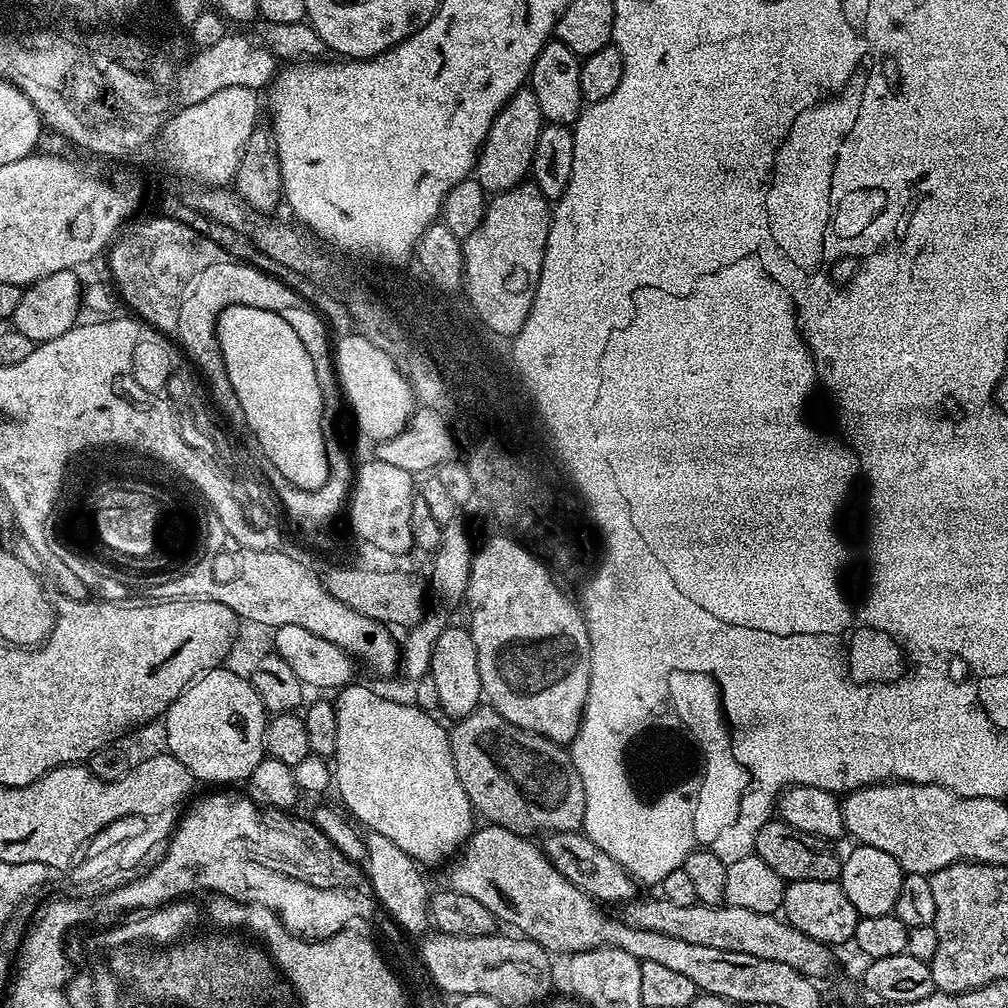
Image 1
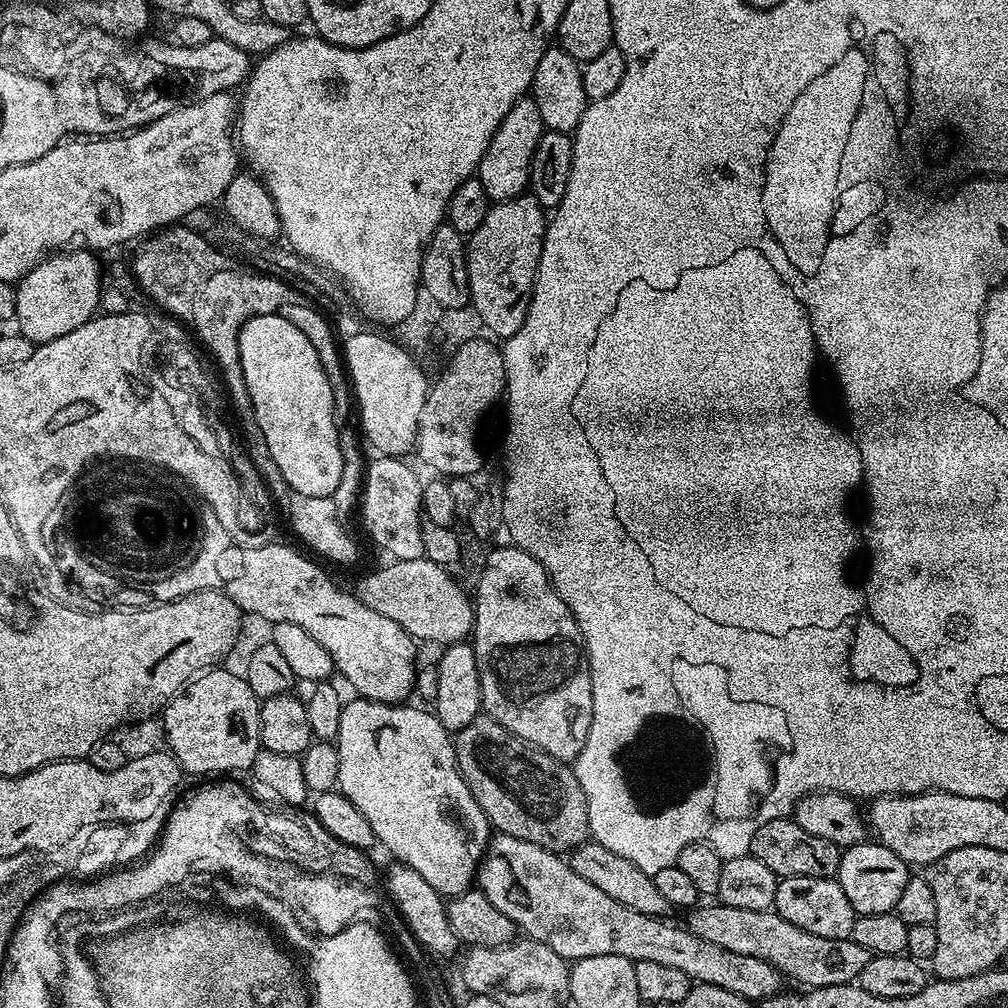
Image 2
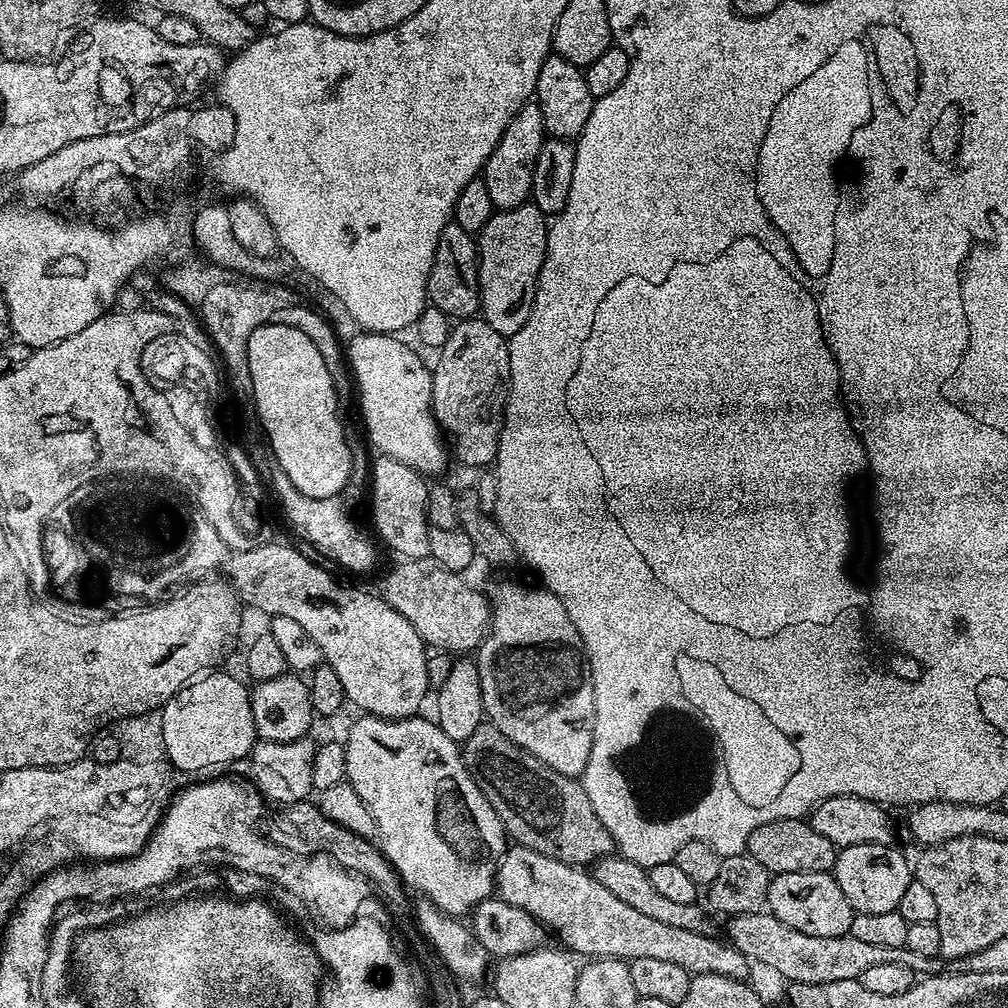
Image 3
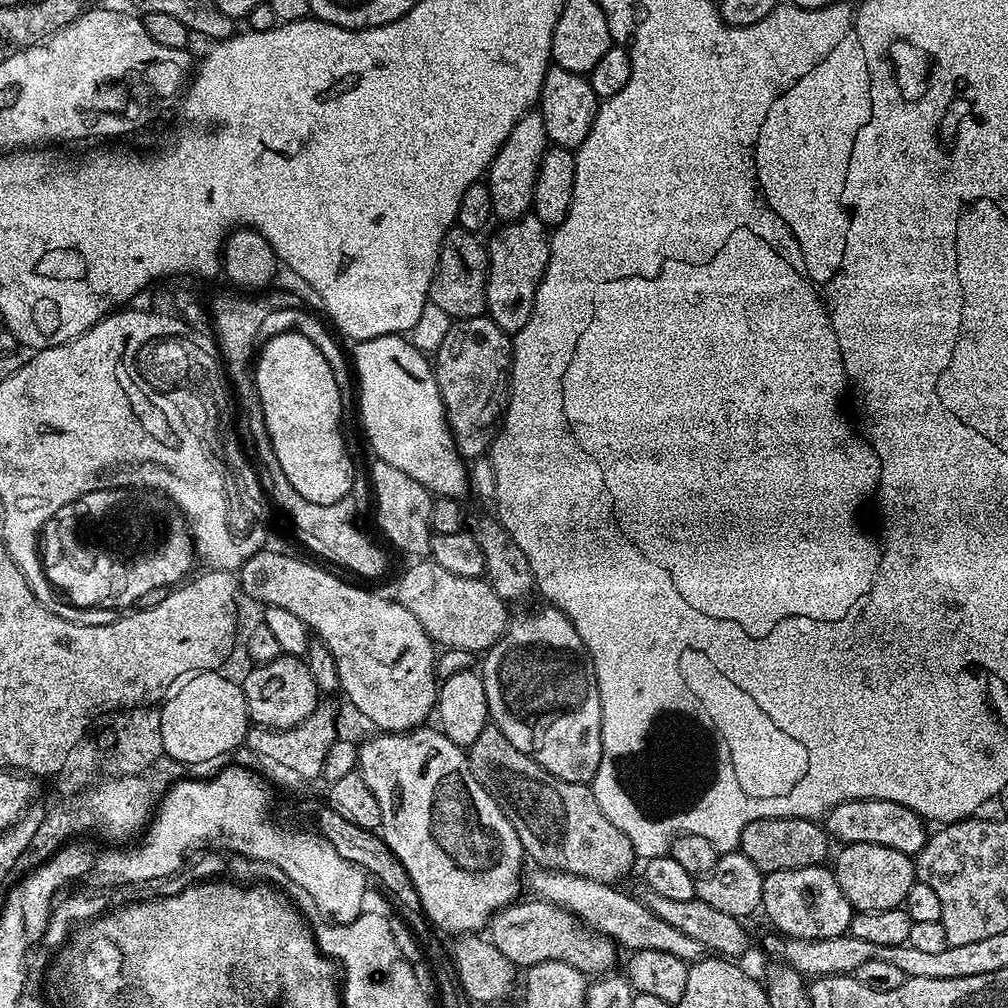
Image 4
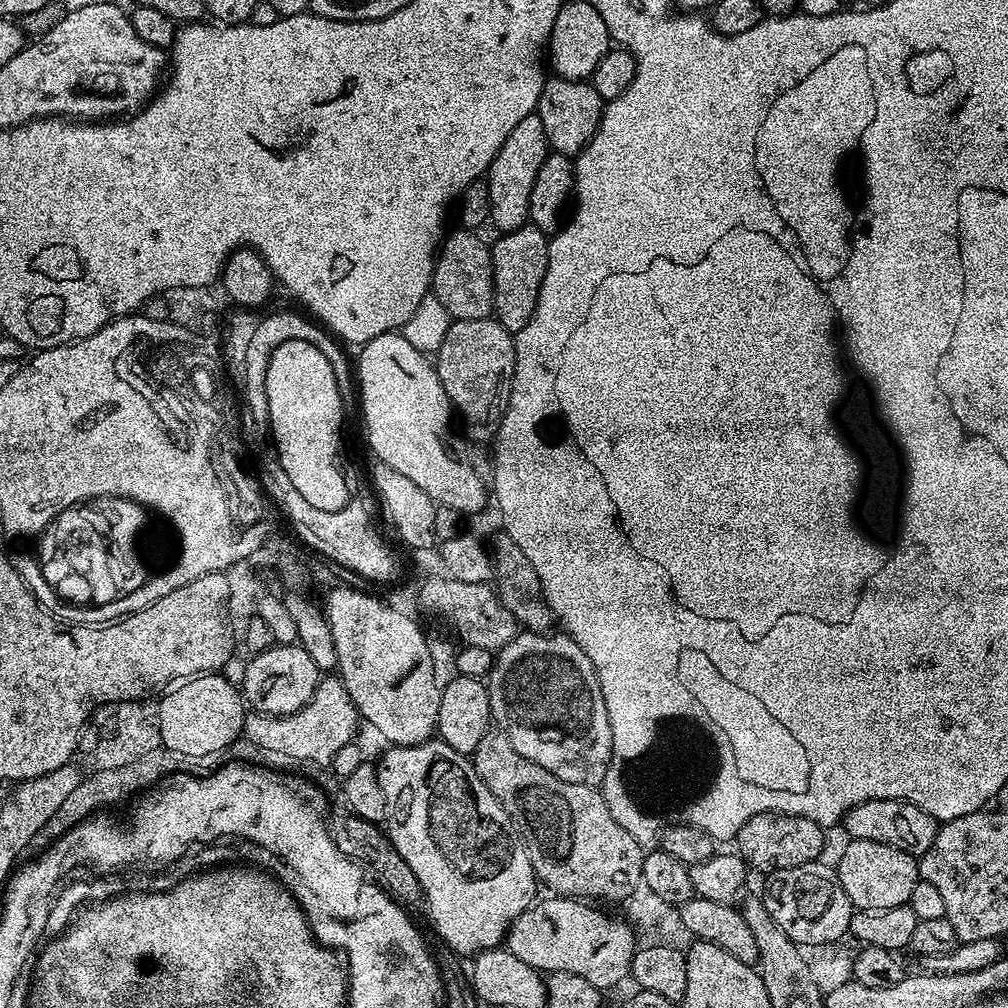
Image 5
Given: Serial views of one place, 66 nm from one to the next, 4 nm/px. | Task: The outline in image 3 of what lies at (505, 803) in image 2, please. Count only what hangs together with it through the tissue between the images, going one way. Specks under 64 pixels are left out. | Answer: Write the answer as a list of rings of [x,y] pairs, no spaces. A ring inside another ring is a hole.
[[[491,722],[480,724],[478,730],[474,730],[474,734],[463,741],[462,755],[464,767],[498,814],[504,824],[505,833],[519,847],[533,848],[538,854],[546,854],[558,862],[577,866],[592,866],[603,856],[613,855],[612,836],[606,826],[602,826],[598,814],[594,814],[594,806],[590,806],[590,798],[579,779],[563,776],[553,768],[547,768],[538,758],[510,742],[510,738],[506,738],[506,734],[502,734],[502,730],[495,728]]]

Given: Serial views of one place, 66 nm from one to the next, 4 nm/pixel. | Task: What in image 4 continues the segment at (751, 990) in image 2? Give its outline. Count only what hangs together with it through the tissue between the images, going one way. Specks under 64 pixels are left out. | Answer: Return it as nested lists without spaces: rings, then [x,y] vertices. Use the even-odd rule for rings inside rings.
[[[537,867],[532,877],[527,877],[526,884],[532,887],[531,895],[542,899],[547,904],[557,904],[559,908],[565,908],[571,916],[588,925],[593,932],[601,932],[608,936],[621,949],[628,948],[629,953],[638,950],[662,950],[665,954],[675,954],[689,962],[699,960],[705,955],[706,949],[702,942],[682,934],[670,922],[662,922],[658,914],[648,909],[643,899],[635,900],[624,892],[619,892],[619,887],[603,884],[597,880],[590,880],[575,876],[569,872],[555,872],[549,868]]]

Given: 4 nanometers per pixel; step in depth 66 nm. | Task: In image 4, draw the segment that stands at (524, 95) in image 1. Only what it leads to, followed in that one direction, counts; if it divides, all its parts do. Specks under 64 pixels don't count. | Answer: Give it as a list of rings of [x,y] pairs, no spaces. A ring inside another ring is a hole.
[[[539,111],[527,112],[510,130],[510,138],[502,142],[498,154],[486,173],[486,183],[490,190],[492,215],[497,221],[517,220],[520,216],[529,215],[534,194],[534,182],[538,178],[538,166],[542,162],[542,154],[550,147],[546,134],[546,122],[542,122]]]

